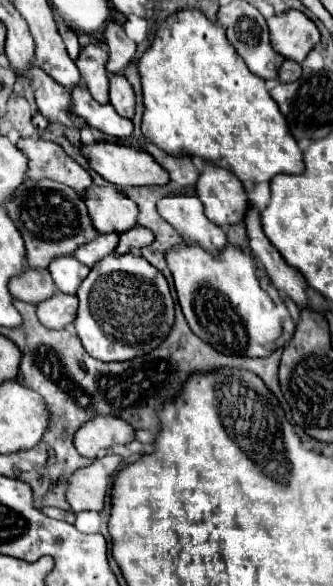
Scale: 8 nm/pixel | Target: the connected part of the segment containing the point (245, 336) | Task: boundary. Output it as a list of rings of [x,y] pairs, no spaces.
[[[190,244],[186,248],[176,248],[166,254],[168,268],[174,276],[174,286],[178,292],[178,300],[182,306],[182,312],[188,320],[188,326],[192,332],[202,338],[206,344],[210,344],[216,352],[226,356],[248,356],[248,358],[266,358],[280,346],[288,344],[288,340],[294,336],[294,322],[290,320],[290,314],[284,306],[284,300],[278,296],[278,292],[266,292],[270,282],[266,278],[266,272],[262,266],[242,250],[228,244],[226,252],[220,254],[220,258],[214,258],[212,254],[204,254],[202,248]]]

